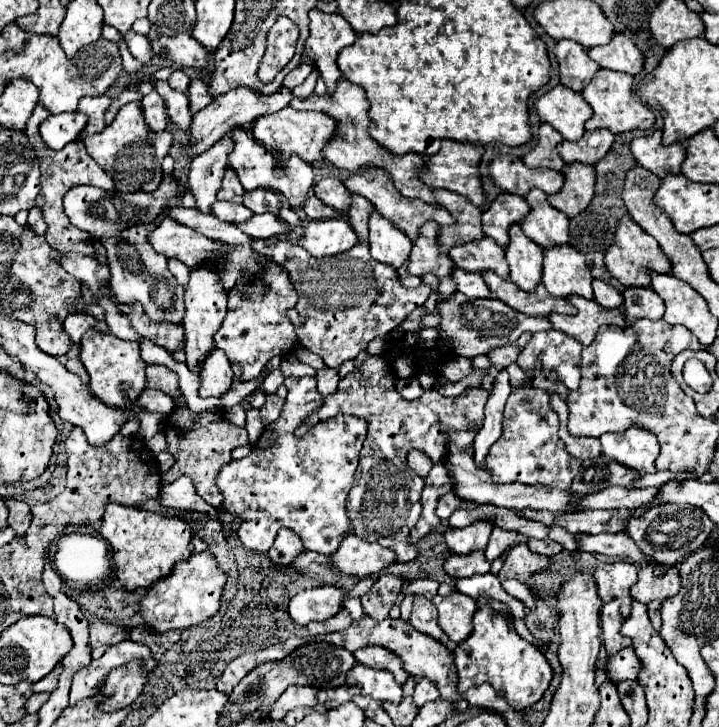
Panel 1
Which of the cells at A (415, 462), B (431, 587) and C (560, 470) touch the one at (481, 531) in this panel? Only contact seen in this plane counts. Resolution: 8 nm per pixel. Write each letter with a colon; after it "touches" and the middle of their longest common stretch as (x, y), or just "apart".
A: apart
B: apart
C: apart

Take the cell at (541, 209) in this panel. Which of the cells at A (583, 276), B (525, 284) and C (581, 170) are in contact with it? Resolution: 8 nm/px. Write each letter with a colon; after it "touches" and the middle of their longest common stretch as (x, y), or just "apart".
A: touches (557, 245)
B: touches (529, 237)
C: touches (556, 208)

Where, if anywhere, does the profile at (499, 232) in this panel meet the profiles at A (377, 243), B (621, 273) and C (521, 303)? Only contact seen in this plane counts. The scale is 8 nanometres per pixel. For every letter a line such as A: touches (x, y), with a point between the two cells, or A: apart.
A: apart
B: apart
C: apart

